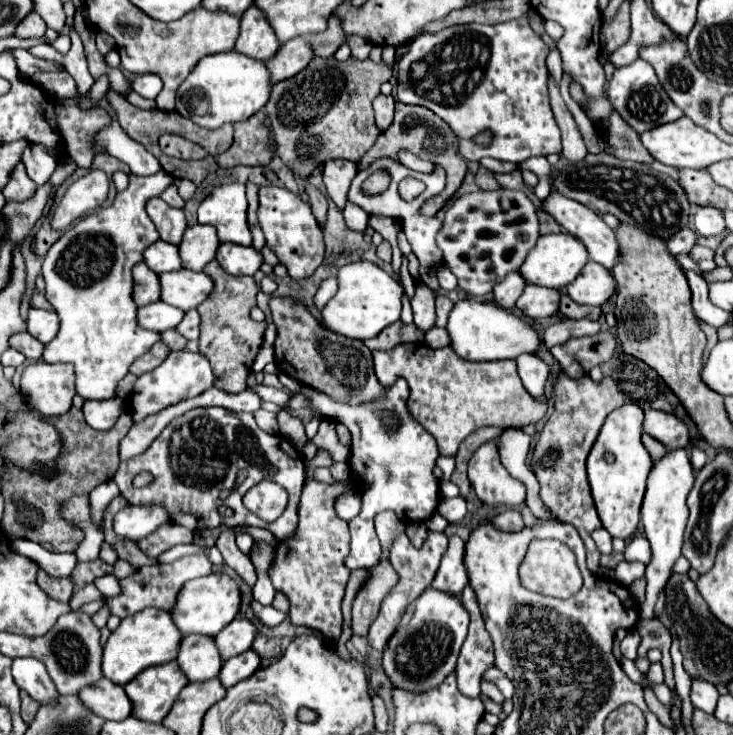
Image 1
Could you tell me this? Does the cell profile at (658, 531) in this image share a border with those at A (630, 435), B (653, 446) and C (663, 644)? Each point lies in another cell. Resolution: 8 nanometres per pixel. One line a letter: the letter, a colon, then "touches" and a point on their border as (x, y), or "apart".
A: touches (645, 492)
B: touches (661, 456)
C: touches (647, 618)

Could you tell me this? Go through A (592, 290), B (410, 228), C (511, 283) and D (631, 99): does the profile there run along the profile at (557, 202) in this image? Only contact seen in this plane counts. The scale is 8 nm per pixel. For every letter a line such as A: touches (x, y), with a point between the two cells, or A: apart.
A: touches (600, 263)
B: apart
C: apart
D: apart

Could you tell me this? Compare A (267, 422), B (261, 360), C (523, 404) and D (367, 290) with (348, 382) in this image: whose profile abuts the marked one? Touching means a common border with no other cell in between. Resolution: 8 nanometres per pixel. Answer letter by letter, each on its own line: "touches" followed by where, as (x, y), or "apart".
A: apart
B: touches (274, 353)
C: touches (375, 372)
D: touches (341, 335)

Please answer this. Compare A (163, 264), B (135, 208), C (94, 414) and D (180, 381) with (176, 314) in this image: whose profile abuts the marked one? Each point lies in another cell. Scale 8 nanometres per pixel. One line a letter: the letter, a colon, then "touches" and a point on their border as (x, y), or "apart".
A: apart
B: touches (141, 326)
C: apart
D: apart

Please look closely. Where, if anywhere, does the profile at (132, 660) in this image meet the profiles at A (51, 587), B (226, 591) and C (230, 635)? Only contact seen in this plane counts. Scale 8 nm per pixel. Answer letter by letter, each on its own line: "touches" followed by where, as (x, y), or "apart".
A: apart
B: touches (175, 624)
C: apart

